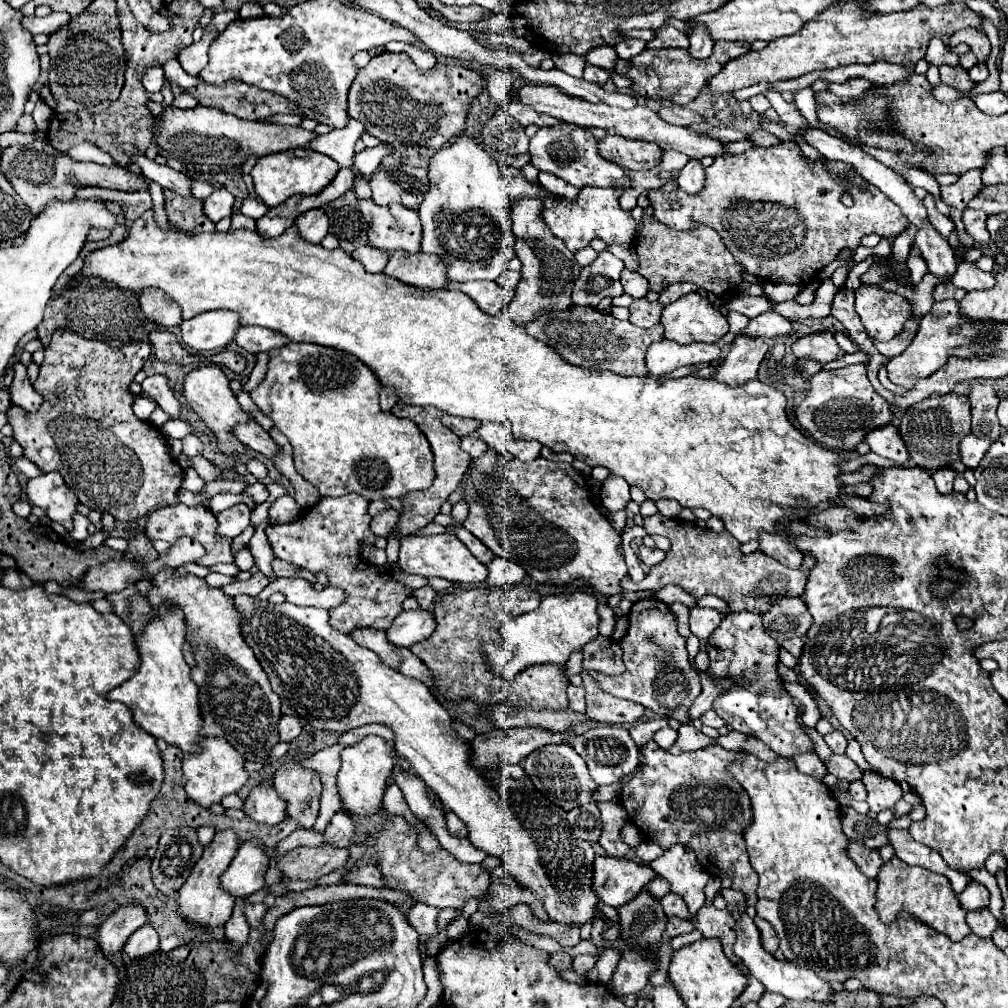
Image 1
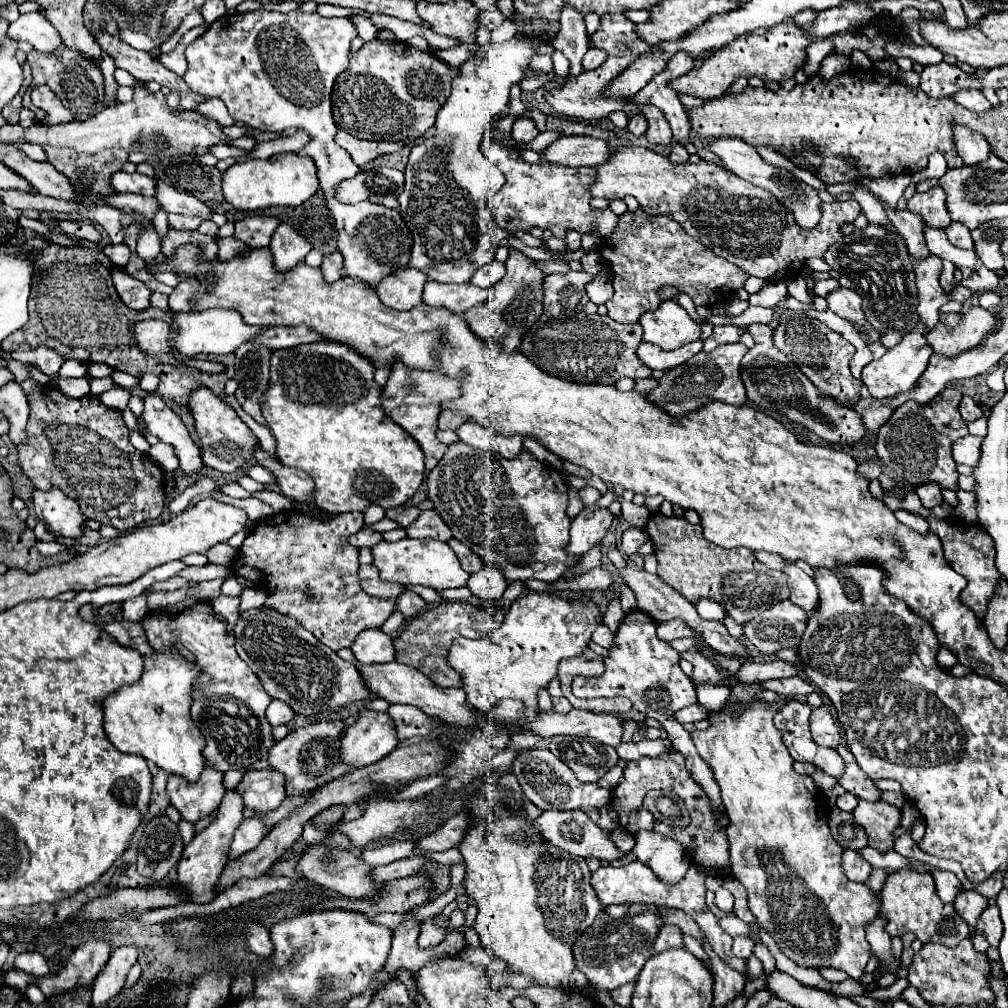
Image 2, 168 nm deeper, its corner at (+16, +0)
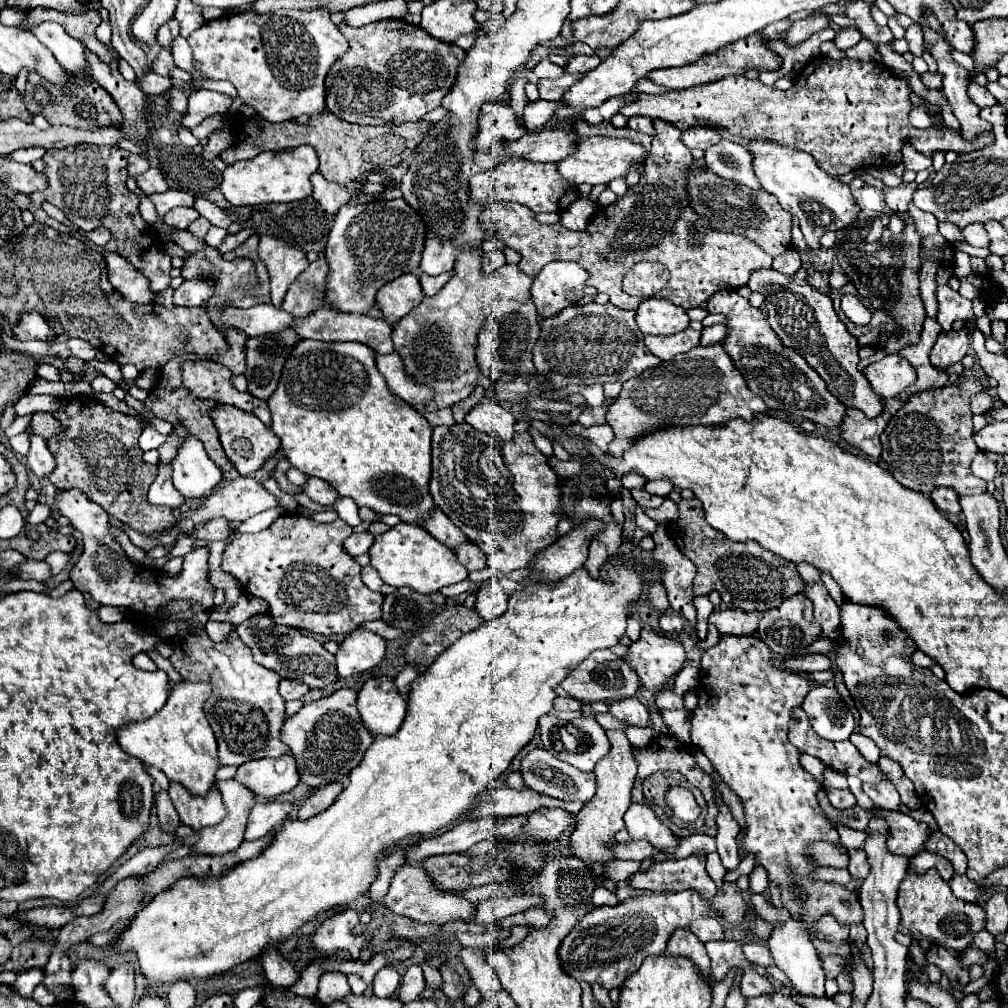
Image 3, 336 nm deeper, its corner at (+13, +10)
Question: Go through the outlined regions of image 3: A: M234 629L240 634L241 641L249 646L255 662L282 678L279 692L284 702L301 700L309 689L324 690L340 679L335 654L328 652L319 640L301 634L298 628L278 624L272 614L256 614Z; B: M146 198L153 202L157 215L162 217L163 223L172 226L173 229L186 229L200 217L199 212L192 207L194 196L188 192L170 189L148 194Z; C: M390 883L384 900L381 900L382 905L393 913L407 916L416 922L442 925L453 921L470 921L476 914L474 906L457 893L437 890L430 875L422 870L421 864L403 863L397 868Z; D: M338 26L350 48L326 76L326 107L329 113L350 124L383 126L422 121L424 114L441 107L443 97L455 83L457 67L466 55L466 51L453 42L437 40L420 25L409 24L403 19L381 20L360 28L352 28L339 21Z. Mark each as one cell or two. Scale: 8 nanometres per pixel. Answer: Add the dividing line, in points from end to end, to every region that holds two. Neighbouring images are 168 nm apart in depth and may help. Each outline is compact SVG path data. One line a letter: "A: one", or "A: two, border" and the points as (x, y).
A: two, border (282, 679), (287, 678), (300, 681), (308, 689)
B: two, border (191, 207), (185, 205), (173, 207), (162, 217)
C: one
D: one

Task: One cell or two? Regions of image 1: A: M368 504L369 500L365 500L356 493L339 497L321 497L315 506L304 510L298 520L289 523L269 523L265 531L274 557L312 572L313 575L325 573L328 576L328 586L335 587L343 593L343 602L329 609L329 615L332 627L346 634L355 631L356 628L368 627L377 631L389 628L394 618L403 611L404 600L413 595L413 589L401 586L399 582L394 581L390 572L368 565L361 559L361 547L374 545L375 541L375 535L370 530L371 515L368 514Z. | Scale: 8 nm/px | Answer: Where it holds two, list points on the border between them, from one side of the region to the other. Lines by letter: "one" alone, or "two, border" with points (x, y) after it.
A: one

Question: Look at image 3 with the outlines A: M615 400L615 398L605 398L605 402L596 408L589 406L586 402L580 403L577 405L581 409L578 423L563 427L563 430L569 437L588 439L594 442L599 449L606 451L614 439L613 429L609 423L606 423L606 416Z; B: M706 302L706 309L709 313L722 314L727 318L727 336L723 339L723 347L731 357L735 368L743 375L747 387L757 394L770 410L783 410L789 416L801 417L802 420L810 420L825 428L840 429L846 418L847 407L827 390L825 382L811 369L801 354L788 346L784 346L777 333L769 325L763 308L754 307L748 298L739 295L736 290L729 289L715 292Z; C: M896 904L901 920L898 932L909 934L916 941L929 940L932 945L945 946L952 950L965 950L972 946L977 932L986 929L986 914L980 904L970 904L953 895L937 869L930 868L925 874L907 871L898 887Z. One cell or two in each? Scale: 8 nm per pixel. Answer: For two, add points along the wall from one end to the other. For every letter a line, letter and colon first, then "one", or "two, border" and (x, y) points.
A: two, border (577, 423), (583, 426), (605, 423)
B: one
C: one

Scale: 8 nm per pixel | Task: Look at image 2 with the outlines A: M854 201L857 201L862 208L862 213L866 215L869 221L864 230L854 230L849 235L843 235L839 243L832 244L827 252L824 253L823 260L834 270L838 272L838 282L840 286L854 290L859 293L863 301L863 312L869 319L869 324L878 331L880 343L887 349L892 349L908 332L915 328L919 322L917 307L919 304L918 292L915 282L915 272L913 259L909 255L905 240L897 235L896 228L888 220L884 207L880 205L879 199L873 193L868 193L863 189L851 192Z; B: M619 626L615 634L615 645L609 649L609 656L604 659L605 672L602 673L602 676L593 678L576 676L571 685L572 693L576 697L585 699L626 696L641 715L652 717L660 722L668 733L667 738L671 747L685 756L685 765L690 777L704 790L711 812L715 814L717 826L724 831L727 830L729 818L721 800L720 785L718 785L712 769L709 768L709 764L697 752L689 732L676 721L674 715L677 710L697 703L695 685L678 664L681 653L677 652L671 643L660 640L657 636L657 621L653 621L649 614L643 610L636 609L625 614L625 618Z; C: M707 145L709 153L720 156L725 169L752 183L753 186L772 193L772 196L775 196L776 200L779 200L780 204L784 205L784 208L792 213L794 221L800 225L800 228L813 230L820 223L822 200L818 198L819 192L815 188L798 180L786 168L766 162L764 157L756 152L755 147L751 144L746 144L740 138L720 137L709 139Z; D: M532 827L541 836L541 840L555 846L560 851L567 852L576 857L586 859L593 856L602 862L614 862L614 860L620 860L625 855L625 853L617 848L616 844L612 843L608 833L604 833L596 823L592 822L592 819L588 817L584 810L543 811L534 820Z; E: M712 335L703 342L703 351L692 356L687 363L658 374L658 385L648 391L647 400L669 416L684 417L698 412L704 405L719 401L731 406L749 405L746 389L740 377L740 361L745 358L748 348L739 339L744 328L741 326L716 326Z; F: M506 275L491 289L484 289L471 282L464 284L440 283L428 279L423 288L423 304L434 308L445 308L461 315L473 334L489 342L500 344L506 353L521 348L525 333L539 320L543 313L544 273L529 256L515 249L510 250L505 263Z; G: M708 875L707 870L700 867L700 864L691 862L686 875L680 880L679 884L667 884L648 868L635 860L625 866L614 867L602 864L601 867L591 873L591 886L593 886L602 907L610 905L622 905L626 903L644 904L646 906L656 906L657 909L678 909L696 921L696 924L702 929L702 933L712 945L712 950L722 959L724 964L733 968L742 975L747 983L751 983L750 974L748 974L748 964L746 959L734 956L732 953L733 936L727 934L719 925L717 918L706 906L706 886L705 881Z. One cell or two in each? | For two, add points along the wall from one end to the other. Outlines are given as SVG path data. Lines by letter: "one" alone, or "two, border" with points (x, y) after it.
A: two, border (869, 223), (882, 224), (896, 233)
B: one
C: one
D: one
E: two, border (738, 341), (723, 343), (710, 351), (703, 351)
F: two, border (491, 289), (489, 296), (482, 303), (470, 307), (460, 314)
G: one

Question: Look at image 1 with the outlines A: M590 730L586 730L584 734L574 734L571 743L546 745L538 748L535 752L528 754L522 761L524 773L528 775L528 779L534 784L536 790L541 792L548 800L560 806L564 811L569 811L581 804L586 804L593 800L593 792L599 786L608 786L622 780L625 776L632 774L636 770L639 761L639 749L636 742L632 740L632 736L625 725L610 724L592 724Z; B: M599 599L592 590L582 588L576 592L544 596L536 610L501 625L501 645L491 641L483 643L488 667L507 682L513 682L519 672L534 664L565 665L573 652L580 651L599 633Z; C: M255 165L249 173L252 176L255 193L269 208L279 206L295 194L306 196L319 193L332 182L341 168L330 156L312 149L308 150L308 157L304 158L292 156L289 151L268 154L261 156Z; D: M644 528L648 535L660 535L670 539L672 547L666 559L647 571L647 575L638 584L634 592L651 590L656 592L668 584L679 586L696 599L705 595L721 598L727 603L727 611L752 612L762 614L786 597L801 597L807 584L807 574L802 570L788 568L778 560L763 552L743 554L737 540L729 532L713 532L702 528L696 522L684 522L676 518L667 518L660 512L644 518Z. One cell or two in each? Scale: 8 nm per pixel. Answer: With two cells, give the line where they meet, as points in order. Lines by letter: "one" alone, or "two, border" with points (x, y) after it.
A: two, border (571, 743), (573, 749), (585, 762), (589, 775), (597, 786)
B: one
C: one
D: one

